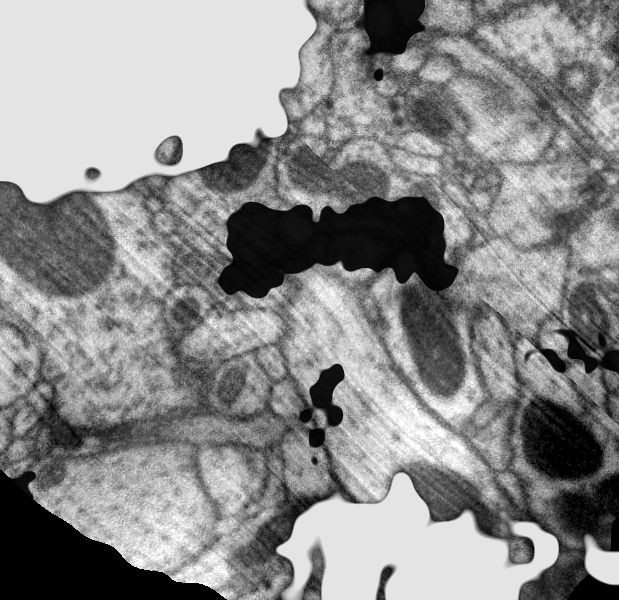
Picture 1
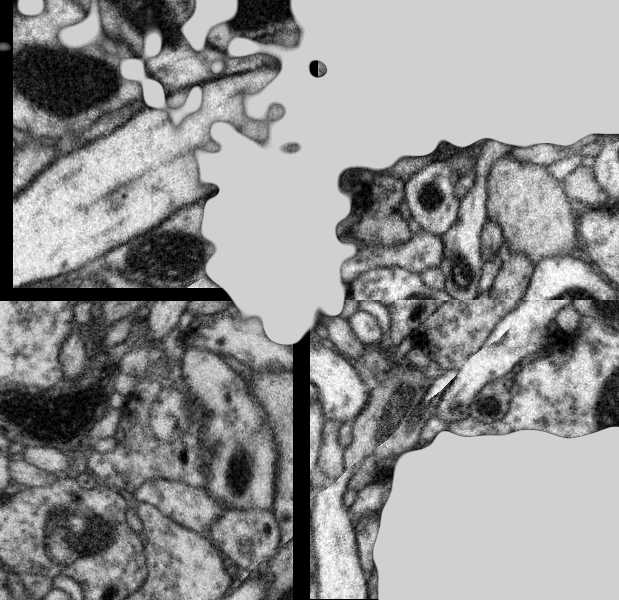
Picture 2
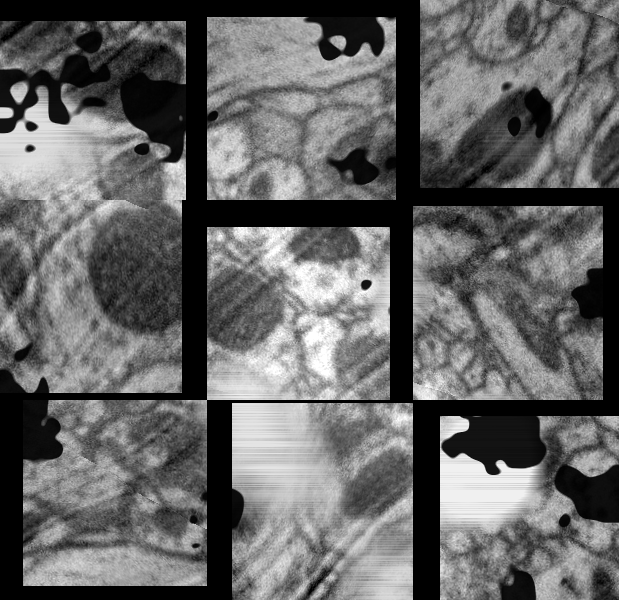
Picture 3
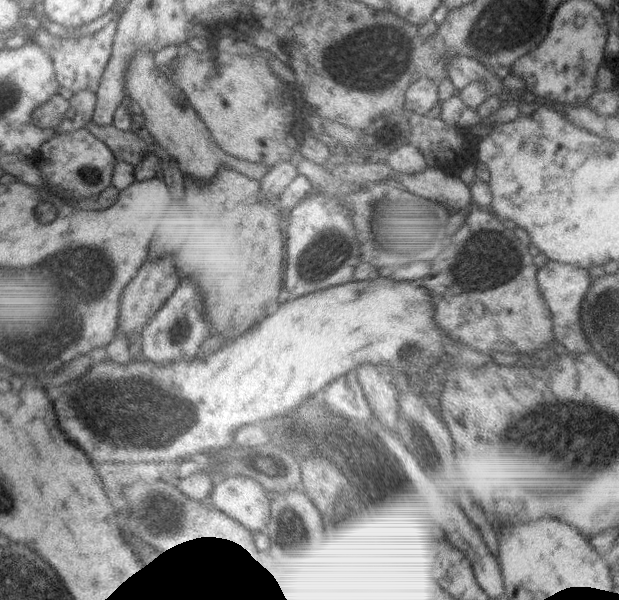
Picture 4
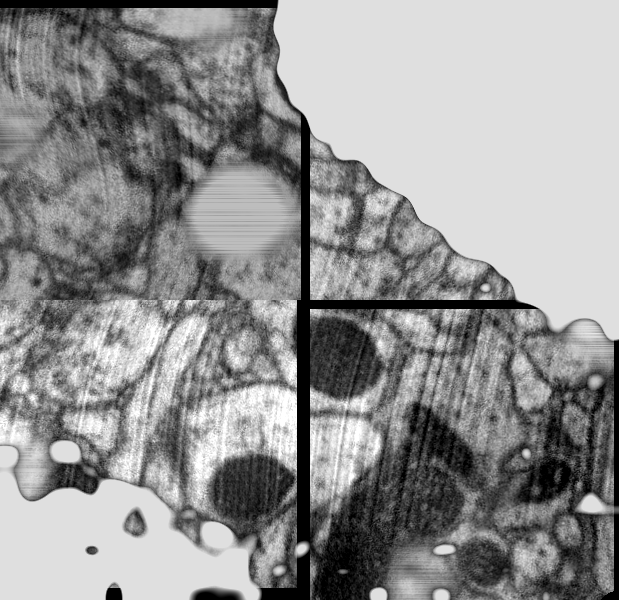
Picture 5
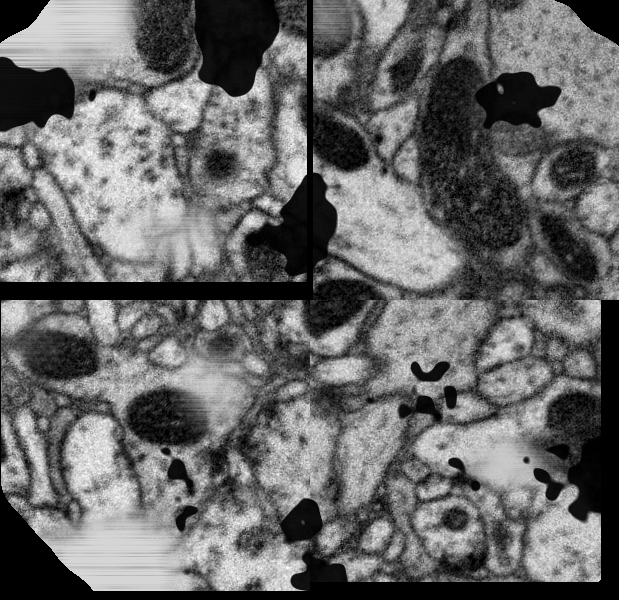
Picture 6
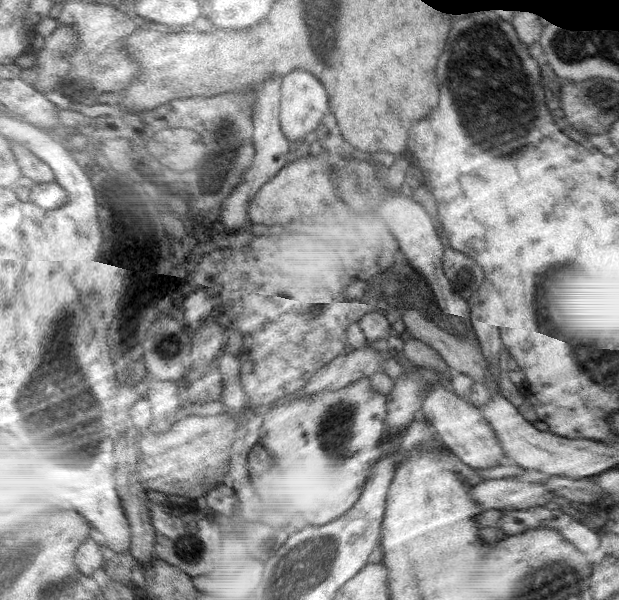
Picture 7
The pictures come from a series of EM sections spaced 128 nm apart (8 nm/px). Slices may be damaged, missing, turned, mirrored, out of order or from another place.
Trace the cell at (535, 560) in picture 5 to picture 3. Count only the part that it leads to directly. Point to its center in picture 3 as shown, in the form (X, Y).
(224, 151)

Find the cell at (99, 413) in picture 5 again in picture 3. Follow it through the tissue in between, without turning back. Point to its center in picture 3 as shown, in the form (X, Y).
(318, 331)

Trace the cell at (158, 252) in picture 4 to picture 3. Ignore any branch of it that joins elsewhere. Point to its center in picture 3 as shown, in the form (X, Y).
(602, 45)

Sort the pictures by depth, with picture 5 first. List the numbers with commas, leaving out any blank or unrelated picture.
5, 6, 4, 3, 1, 2, 7

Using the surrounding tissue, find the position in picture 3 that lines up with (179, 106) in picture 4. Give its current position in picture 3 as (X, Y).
(552, 374)

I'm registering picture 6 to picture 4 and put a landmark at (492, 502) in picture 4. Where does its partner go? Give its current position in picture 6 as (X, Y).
(379, 24)

